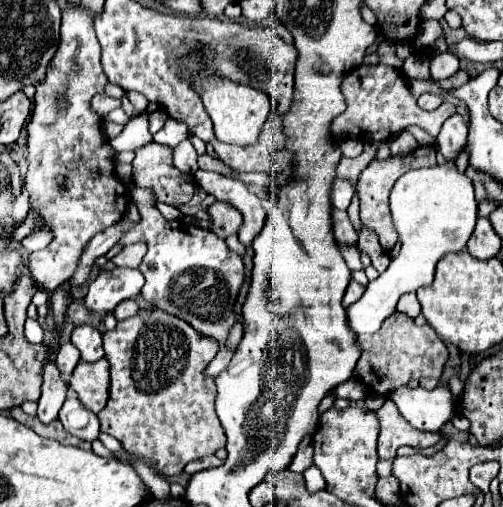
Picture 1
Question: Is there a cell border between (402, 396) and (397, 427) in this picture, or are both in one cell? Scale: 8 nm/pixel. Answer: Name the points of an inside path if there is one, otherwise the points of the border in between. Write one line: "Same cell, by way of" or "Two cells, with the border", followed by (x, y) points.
Two cells, with the border (388, 398), (395, 403), (402, 417), (412, 427), (420, 431), (429, 431), (430, 433), (441, 432)

